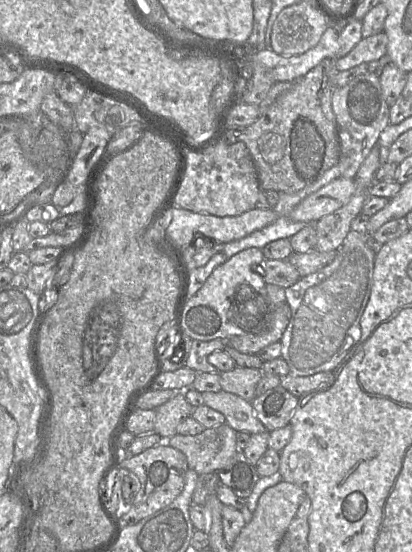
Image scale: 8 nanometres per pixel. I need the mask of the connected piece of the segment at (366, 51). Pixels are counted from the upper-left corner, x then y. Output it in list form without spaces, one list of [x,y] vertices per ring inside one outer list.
[[[384,31],[363,38],[346,56],[335,59],[338,71],[349,70],[361,63],[378,61],[387,54],[388,37]]]

